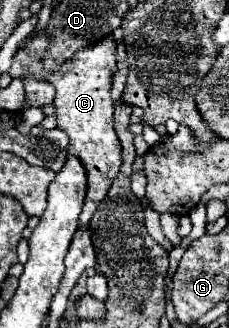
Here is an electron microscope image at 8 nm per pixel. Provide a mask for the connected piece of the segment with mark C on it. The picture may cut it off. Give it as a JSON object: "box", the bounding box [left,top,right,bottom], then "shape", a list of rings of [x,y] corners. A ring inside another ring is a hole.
{"box":[48,36,120,224],"shape":[[[104,36],[100,42],[86,50],[78,50],[70,60],[62,64],[60,70],[48,76],[48,82],[56,88],[54,108],[58,116],[58,128],[70,138],[68,154],[78,156],[88,172],[88,194],[80,214],[80,224],[88,224],[98,202],[110,190],[110,164],[116,164],[116,154],[120,154],[120,142],[114,128],[102,132],[100,122],[112,122],[114,100],[110,98],[112,76],[116,72],[116,42],[112,36]],[[100,134],[104,136],[100,140]]]}

